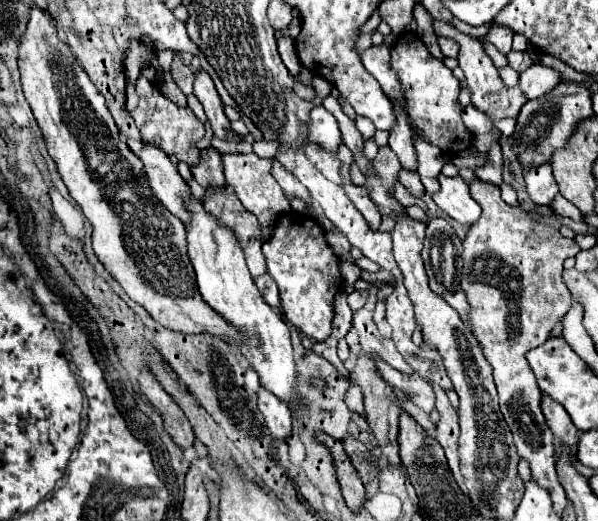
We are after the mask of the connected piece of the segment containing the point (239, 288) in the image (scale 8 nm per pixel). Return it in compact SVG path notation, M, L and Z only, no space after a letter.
M194 196L186 198L186 210L190 214L190 224L186 226L186 248L196 272L196 284L202 298L244 334L260 334L262 346L240 346L242 356L260 374L260 384L266 390L270 390L290 406L294 402L300 402L300 398L296 396L296 366L292 358L288 324L280 316L276 316L276 312L264 302L248 272L244 252L234 232L218 218L214 218L200 200L194 200Z

